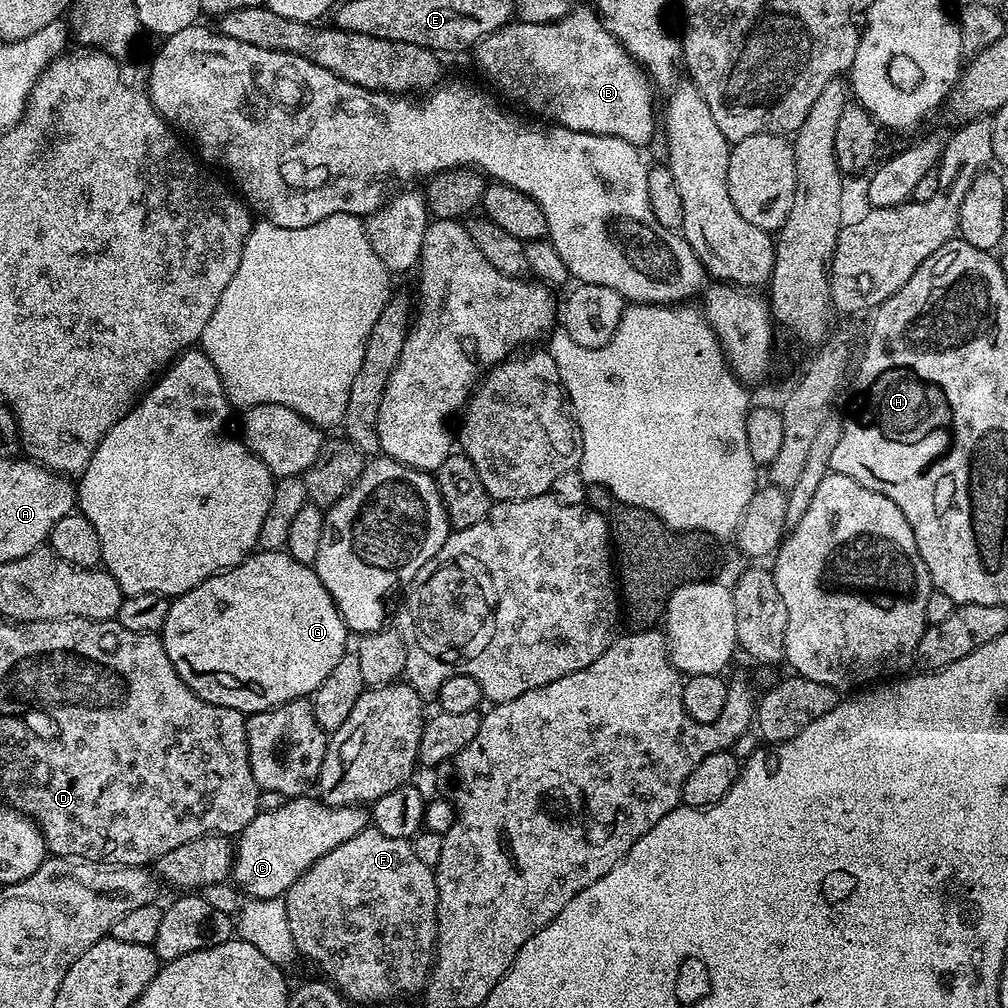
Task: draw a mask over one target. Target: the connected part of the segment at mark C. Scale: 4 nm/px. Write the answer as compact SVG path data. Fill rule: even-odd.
M312 794L285 799L278 810L257 812L255 818L239 833L234 844L234 863L231 879L245 897L265 900L283 897L294 882L322 854L330 854L334 846L354 838L369 827L370 812L367 807L335 808L323 804Z

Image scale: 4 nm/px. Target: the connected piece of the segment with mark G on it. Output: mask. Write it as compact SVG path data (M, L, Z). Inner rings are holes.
M257 550L247 556L238 566L214 574L210 578L206 578L206 582L194 586L194 590L175 597L168 606L166 622L162 629L162 639L166 654L178 674L178 678L182 678L182 682L186 682L186 686L190 686L190 690L194 690L194 694L198 694L198 698L202 698L214 706L226 706L230 710L251 714L277 708L291 700L311 697L312 693L318 690L318 686L322 686L322 682L326 682L330 670L334 670L334 666L338 666L340 659L349 651L350 633L344 624L338 606L330 598L326 586L322 586L315 567L298 562L286 550Z

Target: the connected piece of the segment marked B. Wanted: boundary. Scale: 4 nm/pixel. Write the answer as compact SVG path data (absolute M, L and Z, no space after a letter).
M577 7L568 16L564 16L561 20L555 20L549 24L525 24L523 22L511 22L496 32L490 33L477 41L474 47L476 53L476 64L480 67L480 72L505 96L508 100L513 100L516 104L521 104L524 108L536 114L542 114L550 119L551 123L559 127L578 130L580 133L596 133L599 136L620 137L623 141L630 142L632 145L642 148L648 143L654 134L654 106L652 104L653 85L650 83L647 72L641 65L637 64L623 46L614 38L614 34L610 34L606 29L597 13L591 7Z

